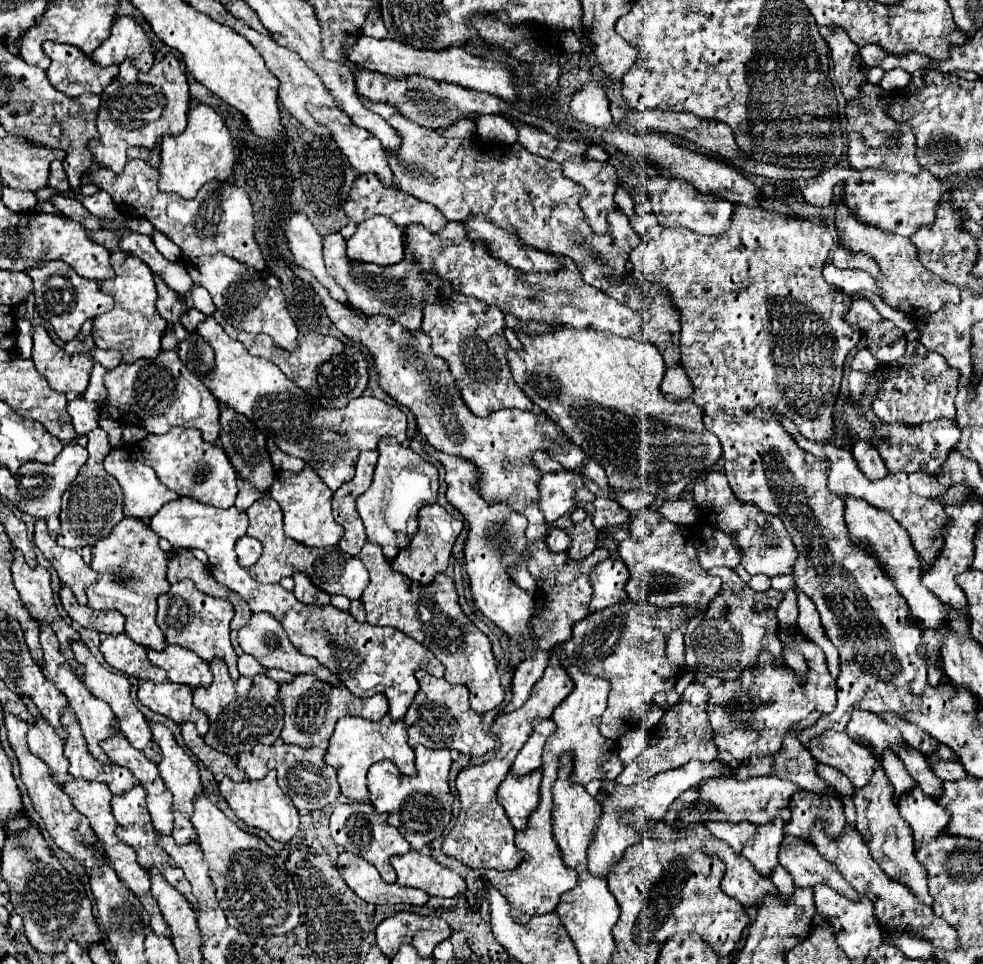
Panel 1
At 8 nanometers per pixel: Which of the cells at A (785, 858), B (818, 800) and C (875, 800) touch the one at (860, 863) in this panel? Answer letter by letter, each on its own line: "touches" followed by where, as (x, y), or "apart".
A: touches (835, 866)
B: touches (826, 828)
C: touches (887, 873)

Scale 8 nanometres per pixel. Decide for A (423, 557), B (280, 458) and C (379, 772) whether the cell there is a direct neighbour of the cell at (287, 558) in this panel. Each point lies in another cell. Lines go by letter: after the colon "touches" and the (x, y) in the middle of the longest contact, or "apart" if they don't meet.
A: apart
B: apart
C: apart

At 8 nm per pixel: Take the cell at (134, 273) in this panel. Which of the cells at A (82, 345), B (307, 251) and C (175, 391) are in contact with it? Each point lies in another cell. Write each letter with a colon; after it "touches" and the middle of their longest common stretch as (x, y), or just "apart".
A: touches (91, 335)
B: apart
C: touches (141, 358)

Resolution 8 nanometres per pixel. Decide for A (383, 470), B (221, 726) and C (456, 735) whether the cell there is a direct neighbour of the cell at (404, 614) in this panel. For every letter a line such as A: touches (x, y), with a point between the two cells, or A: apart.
A: touches (380, 549)
B: apart
C: touches (467, 694)

